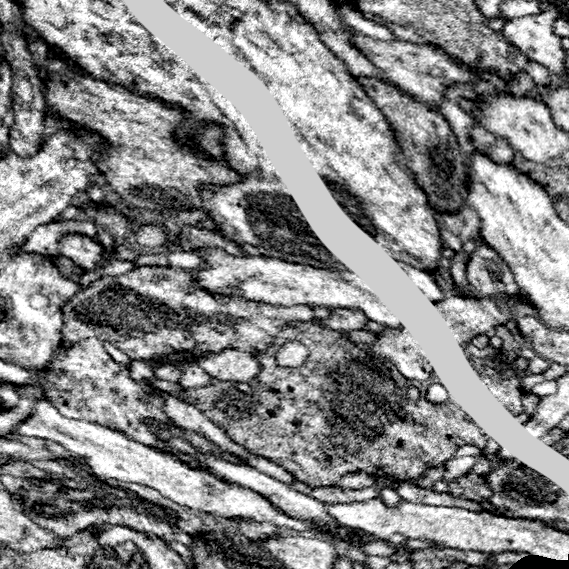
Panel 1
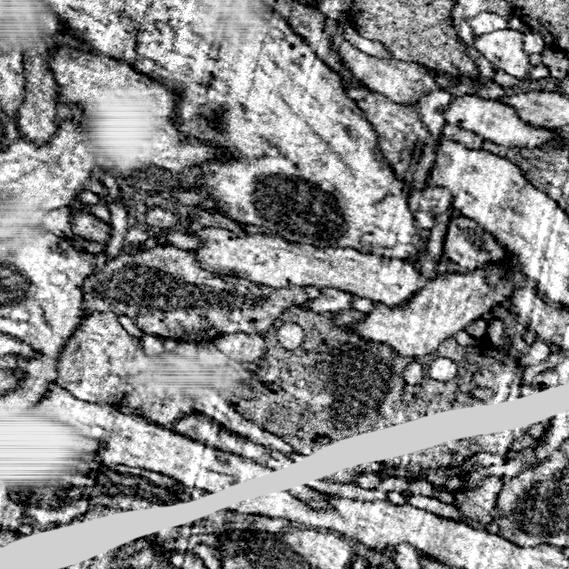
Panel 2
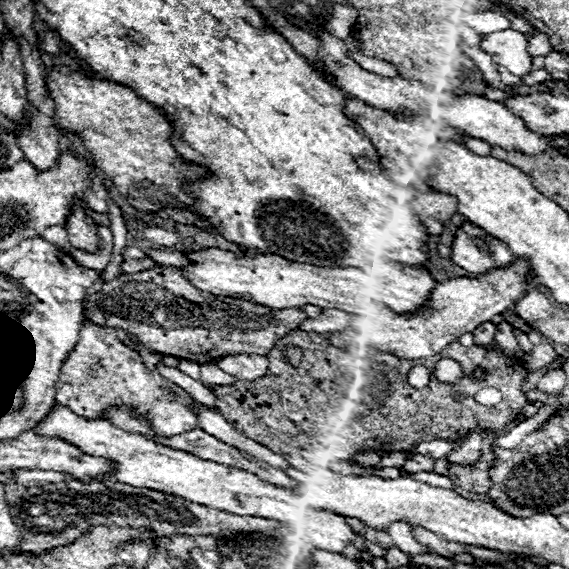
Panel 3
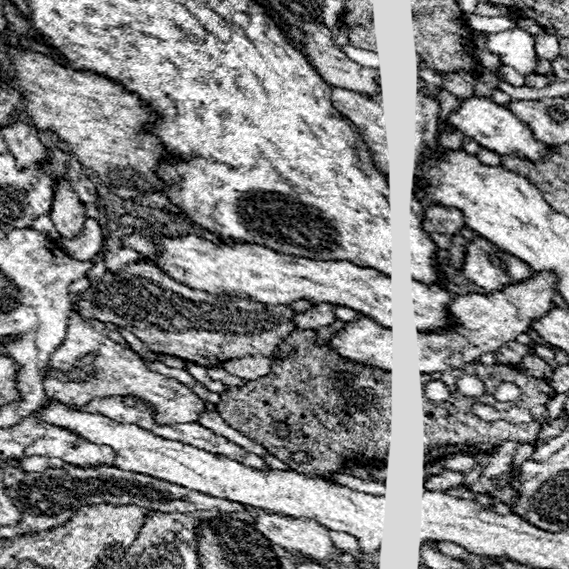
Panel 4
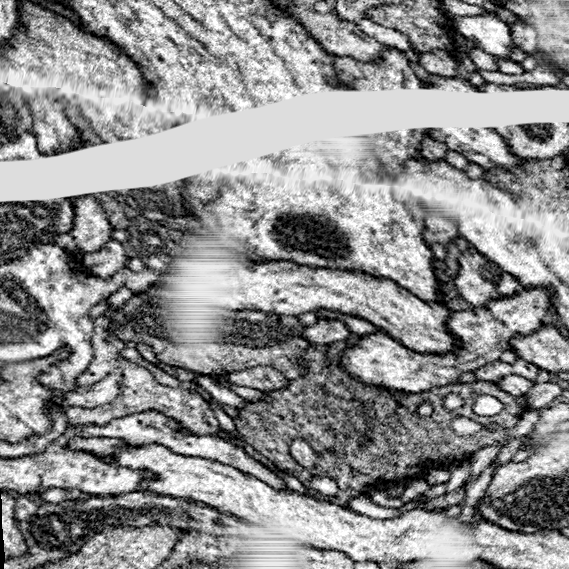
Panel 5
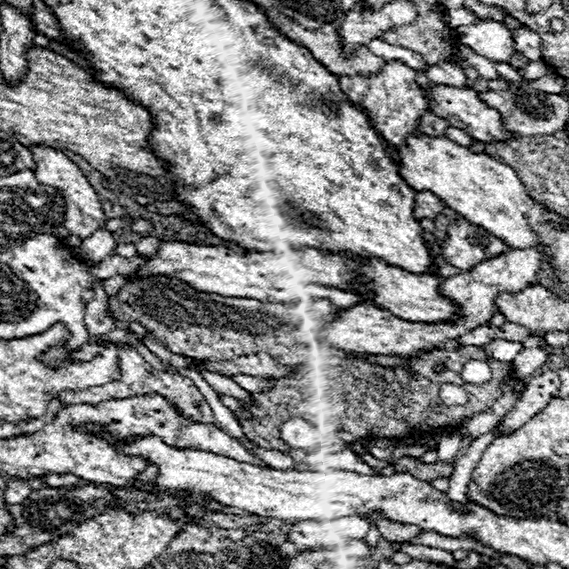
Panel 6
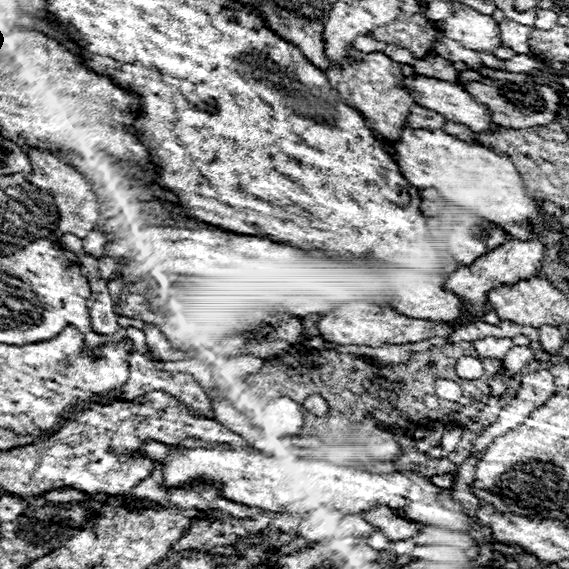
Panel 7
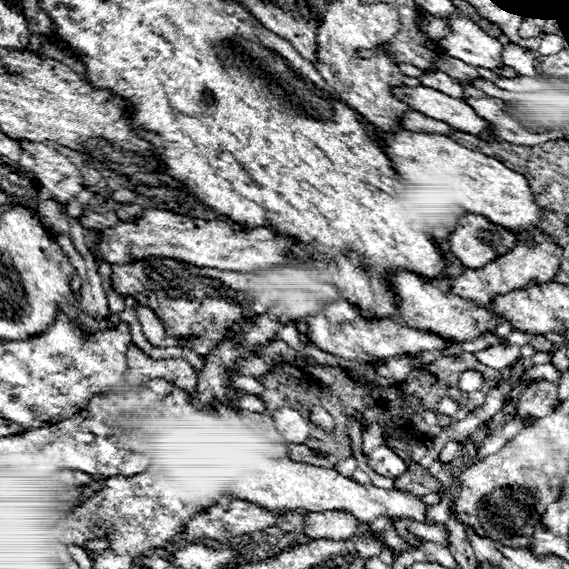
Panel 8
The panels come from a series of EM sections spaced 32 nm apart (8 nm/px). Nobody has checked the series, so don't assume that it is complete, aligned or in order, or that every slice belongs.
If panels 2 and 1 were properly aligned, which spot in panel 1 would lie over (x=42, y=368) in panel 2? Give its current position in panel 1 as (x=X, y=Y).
(x=28, y=389)

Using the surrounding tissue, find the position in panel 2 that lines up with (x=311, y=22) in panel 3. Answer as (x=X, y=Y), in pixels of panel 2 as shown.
(x=310, y=2)

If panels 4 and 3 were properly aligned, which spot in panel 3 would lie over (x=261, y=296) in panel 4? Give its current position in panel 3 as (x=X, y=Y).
(x=266, y=299)

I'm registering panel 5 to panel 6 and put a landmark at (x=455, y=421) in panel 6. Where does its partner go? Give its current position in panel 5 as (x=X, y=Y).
(x=466, y=450)

